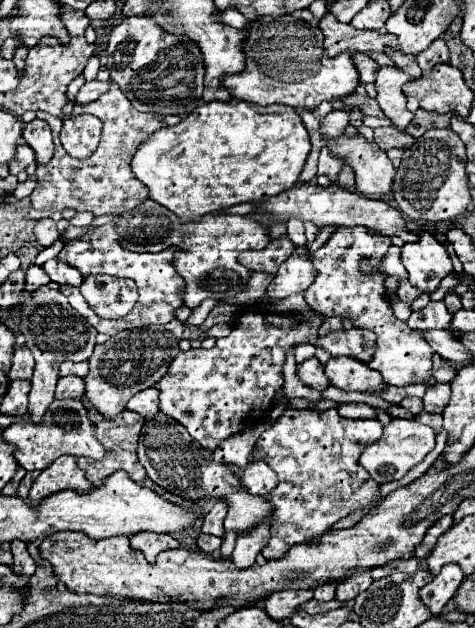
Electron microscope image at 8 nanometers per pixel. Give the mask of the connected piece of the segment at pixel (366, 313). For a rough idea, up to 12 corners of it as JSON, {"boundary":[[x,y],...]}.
{"boundary":[[340,227],[312,253],[306,303],[374,331],[386,385],[432,377],[434,351],[392,315],[380,273],[390,237]]}

